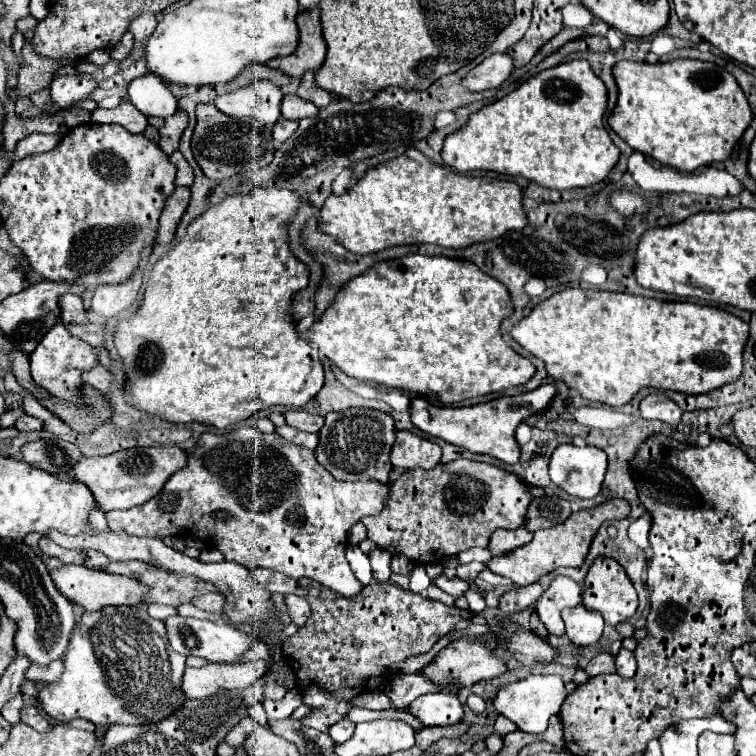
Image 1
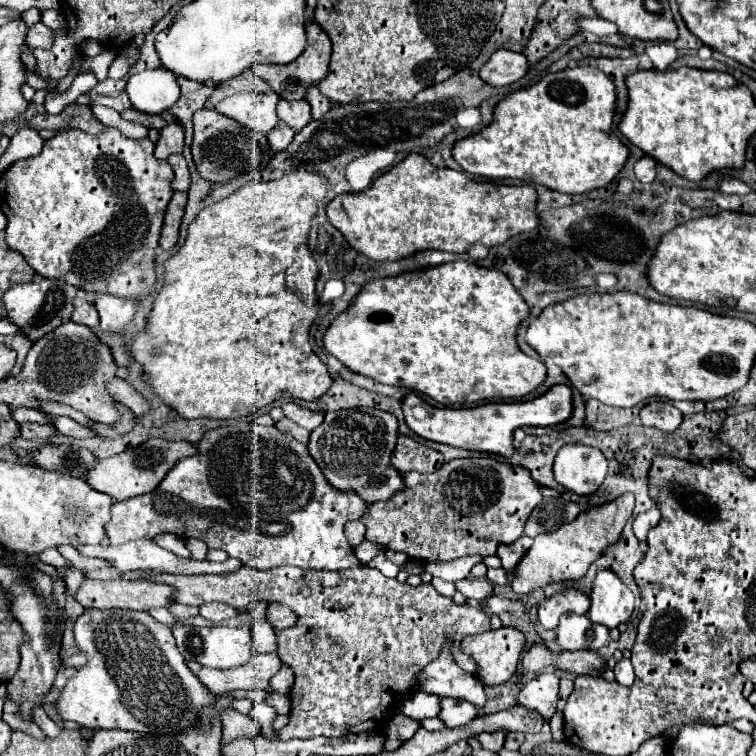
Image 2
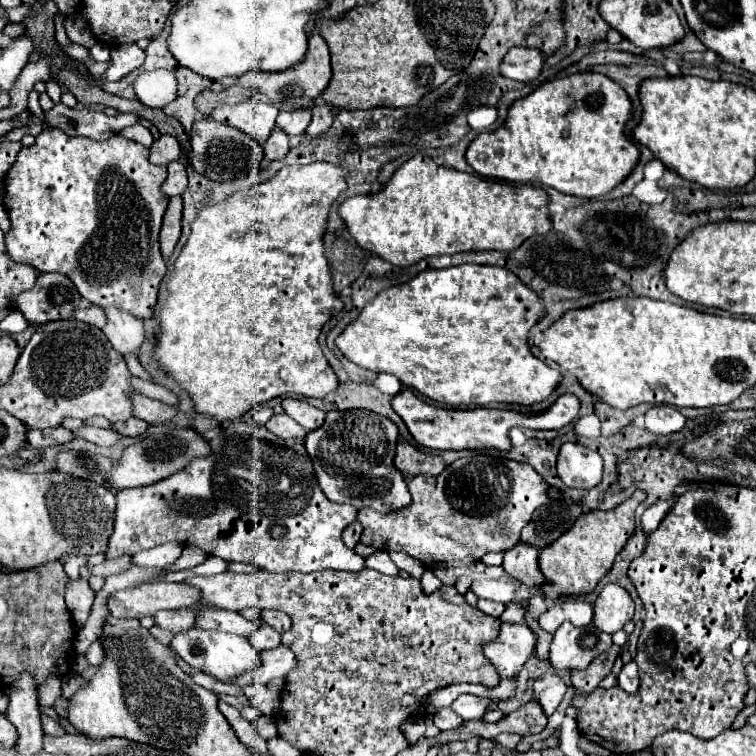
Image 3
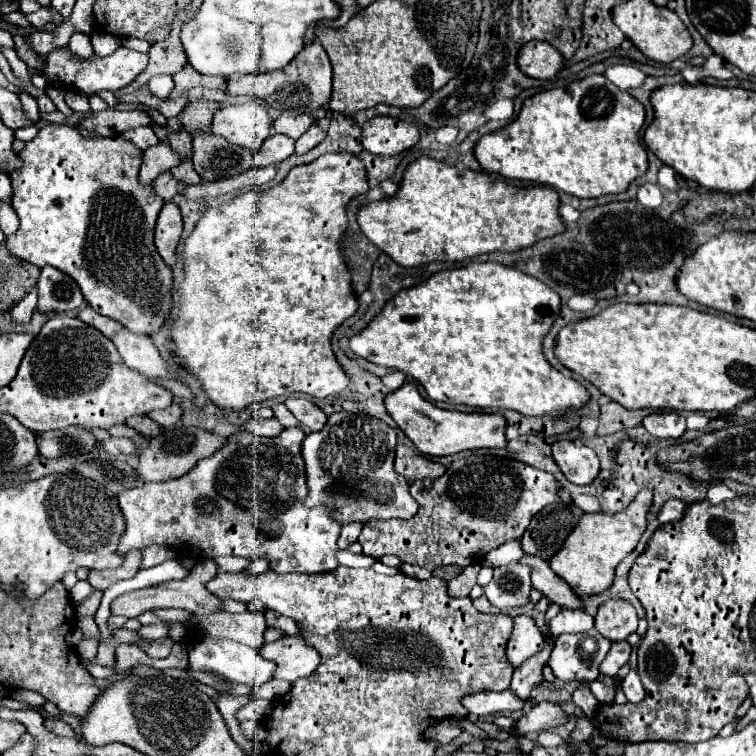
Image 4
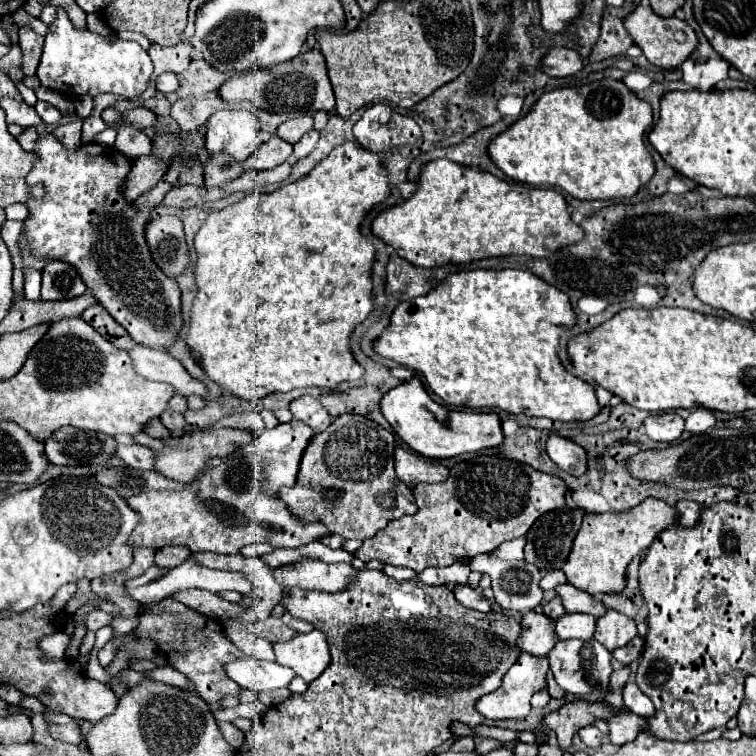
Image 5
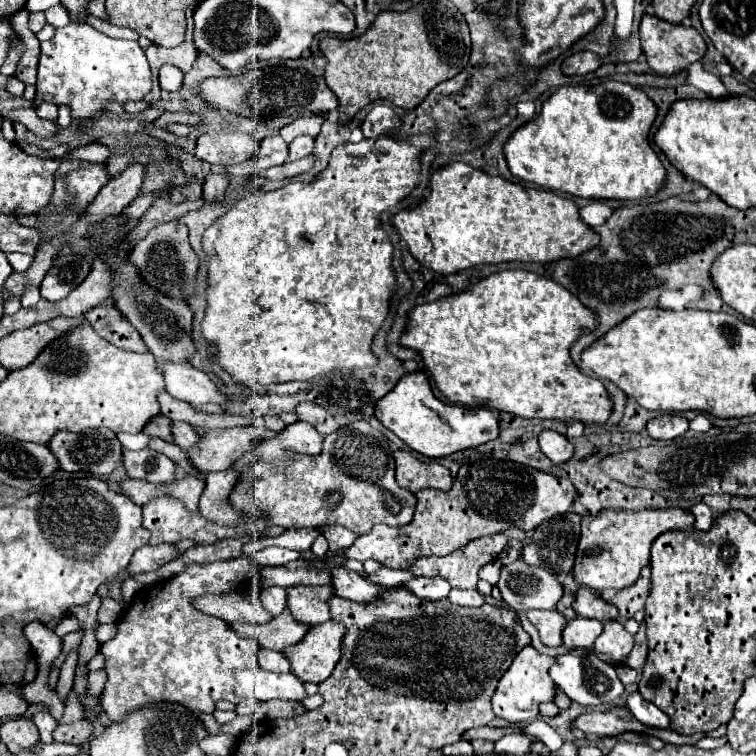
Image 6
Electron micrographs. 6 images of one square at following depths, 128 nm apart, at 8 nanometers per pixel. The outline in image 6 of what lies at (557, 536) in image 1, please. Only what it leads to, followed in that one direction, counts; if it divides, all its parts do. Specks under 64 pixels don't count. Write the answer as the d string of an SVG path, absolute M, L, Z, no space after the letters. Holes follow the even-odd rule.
M662 508L662 510L640 510L640 512L614 512L602 510L602 532L592 532L590 522L594 516L582 518L582 536L578 542L574 578L582 586L592 590L604 588L628 588L640 578L640 570L650 562L652 542L668 530L686 530L694 526L694 516L690 510L682 508Z

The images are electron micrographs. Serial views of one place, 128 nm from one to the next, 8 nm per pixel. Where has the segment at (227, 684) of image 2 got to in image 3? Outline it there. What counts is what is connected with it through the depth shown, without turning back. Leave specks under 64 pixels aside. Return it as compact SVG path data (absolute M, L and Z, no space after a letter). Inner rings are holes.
M280 644L278 648L272 648L272 650L264 650L262 652L262 666L256 670L256 672L250 672L250 674L242 674L234 680L234 684L238 684L240 688L242 686L248 686L252 682L260 682L260 684L266 684L270 680L276 680L276 678L284 678L290 670L294 670L298 664L294 652Z

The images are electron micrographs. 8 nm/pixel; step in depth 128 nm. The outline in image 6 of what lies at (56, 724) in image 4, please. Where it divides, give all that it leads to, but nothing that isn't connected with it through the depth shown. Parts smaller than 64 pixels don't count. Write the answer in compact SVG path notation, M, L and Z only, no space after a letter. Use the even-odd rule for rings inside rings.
M86 718L78 720L74 724L58 724L56 730L54 730L54 740L56 742L70 742L70 744L82 746L92 736L92 730L94 730L94 726Z

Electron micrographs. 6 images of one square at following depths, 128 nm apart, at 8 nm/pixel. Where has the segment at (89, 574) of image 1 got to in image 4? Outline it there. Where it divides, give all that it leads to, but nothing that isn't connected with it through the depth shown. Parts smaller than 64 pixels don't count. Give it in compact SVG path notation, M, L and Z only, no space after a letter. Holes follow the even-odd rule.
M206 560L206 564L194 566L194 570L184 580L172 580L172 582L166 582L166 584L160 584L160 586L154 586L154 588L134 590L134 592L118 596L112 602L110 610L112 610L112 614L122 614L126 618L136 618L138 614L142 614L146 610L152 610L152 608L182 608L182 610L188 610L192 614L202 614L202 616L222 612L222 600L206 590L206 582L216 572L218 572L218 566L214 564L214 560Z

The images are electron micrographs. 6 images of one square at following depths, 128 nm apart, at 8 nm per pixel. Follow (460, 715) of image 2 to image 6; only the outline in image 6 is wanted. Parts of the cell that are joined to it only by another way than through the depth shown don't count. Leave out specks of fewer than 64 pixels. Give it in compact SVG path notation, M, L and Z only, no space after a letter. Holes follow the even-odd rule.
M532 644L524 646L512 666L504 672L504 676L498 682L498 688L492 698L492 710L498 718L508 720L510 724L520 724L520 722L532 722L538 716L538 706L542 702L552 702L554 700L554 690L556 684L552 684L552 678L548 676L548 668L552 666L552 658L536 652Z

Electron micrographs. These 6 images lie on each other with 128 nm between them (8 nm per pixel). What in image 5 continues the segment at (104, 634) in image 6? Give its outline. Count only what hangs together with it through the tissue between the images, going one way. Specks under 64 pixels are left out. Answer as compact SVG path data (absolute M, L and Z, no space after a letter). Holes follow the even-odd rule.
M136 616L134 618L112 618L112 624L110 624L112 628L114 628L114 636L120 636L120 634L128 634L128 632L132 632L134 628L136 628Z

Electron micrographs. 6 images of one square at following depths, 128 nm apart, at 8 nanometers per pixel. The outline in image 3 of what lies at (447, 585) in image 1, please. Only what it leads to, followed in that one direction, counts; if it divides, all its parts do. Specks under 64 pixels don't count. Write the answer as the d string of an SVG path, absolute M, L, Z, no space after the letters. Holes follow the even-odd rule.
M476 578L472 584L472 590L478 598L488 598L494 602L508 604L514 600L514 586L510 582L502 580L488 580L488 578Z

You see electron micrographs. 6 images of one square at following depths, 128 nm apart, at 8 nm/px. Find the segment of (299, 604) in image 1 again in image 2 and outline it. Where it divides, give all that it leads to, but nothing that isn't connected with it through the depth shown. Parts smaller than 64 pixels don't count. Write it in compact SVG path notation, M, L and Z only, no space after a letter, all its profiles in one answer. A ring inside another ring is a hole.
M268 604L266 618L268 618L268 622L270 622L276 630L280 630L280 628L290 628L290 626L296 622L296 614L292 614L290 608L280 606L280 604Z

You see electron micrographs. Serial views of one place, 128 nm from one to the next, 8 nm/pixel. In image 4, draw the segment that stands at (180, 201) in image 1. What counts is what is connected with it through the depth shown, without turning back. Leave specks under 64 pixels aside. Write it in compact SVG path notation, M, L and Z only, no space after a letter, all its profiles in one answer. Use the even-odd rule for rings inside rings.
M164 204L154 228L154 244L168 266L176 264L176 246L182 234L182 216L176 204Z

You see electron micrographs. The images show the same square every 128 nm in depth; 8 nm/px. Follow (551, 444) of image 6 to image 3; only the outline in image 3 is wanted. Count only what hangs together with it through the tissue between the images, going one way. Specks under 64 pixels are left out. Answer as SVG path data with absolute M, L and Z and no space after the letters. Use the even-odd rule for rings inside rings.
M566 442L558 452L558 476L566 486L594 488L602 480L602 458L578 442Z

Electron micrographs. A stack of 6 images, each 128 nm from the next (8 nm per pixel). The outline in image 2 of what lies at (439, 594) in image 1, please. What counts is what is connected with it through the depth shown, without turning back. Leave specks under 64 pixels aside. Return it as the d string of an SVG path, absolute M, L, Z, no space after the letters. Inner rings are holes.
M432 578L432 582L430 582L430 584L436 588L436 592L438 592L438 594L448 596L448 598L452 598L452 594L456 592L454 582L446 582L446 580L440 580L440 578Z

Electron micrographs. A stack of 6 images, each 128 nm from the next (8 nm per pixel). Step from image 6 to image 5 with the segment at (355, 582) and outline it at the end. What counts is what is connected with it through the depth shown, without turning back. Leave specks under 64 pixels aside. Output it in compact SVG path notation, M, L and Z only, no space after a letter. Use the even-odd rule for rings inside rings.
M298 562L298 564L286 564L274 570L274 576L280 586L292 588L308 588L308 590L324 590L324 592L342 592L352 584L356 574L356 568L352 564L340 562L340 564L324 564L324 562Z

